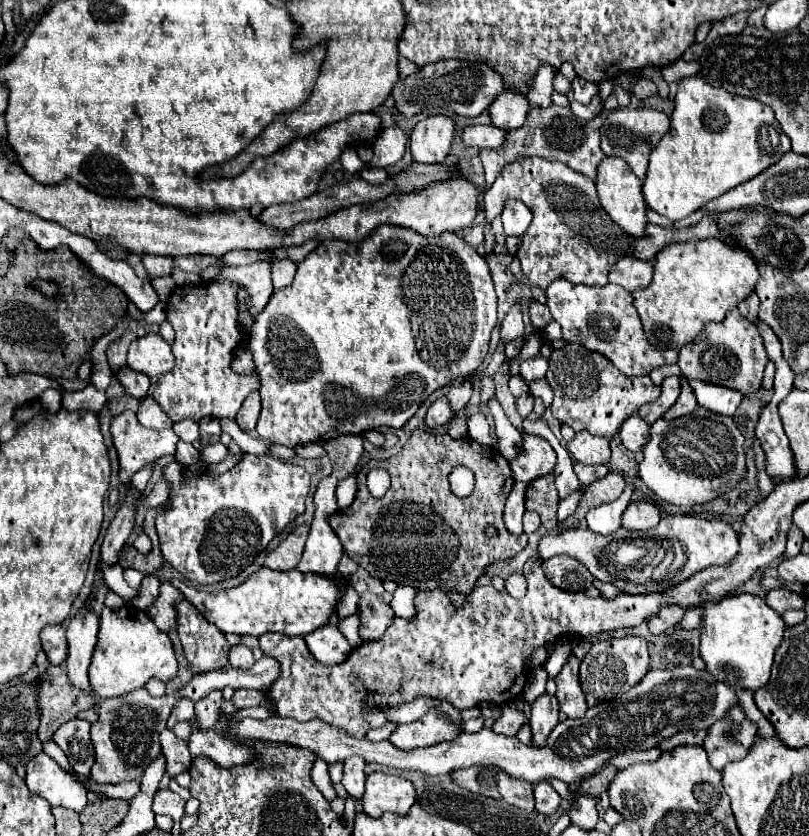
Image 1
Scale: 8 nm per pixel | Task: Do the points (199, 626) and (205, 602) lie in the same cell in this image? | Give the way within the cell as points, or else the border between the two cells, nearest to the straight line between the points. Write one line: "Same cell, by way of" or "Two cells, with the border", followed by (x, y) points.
Two cells, with the border (186, 598), (207, 621), (211, 622), (219, 631), (225, 634)

